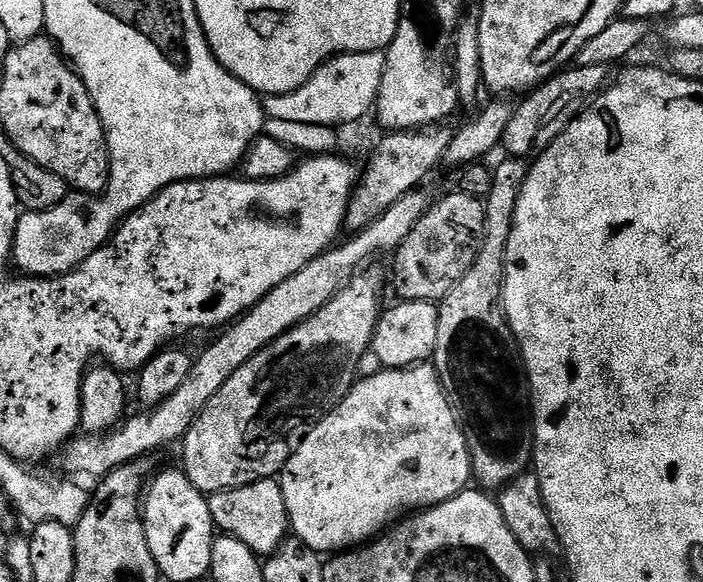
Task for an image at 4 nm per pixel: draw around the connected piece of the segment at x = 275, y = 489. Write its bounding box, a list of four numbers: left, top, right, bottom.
[208,478,290,558]

